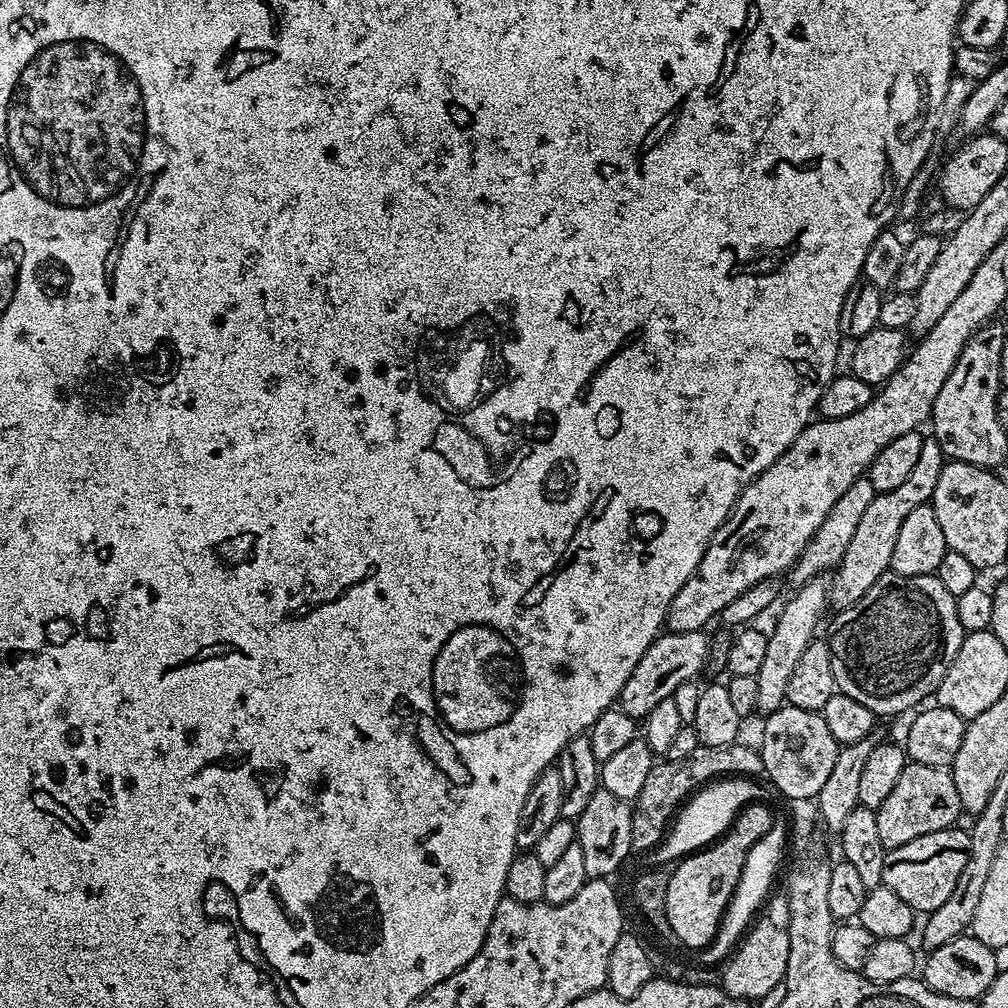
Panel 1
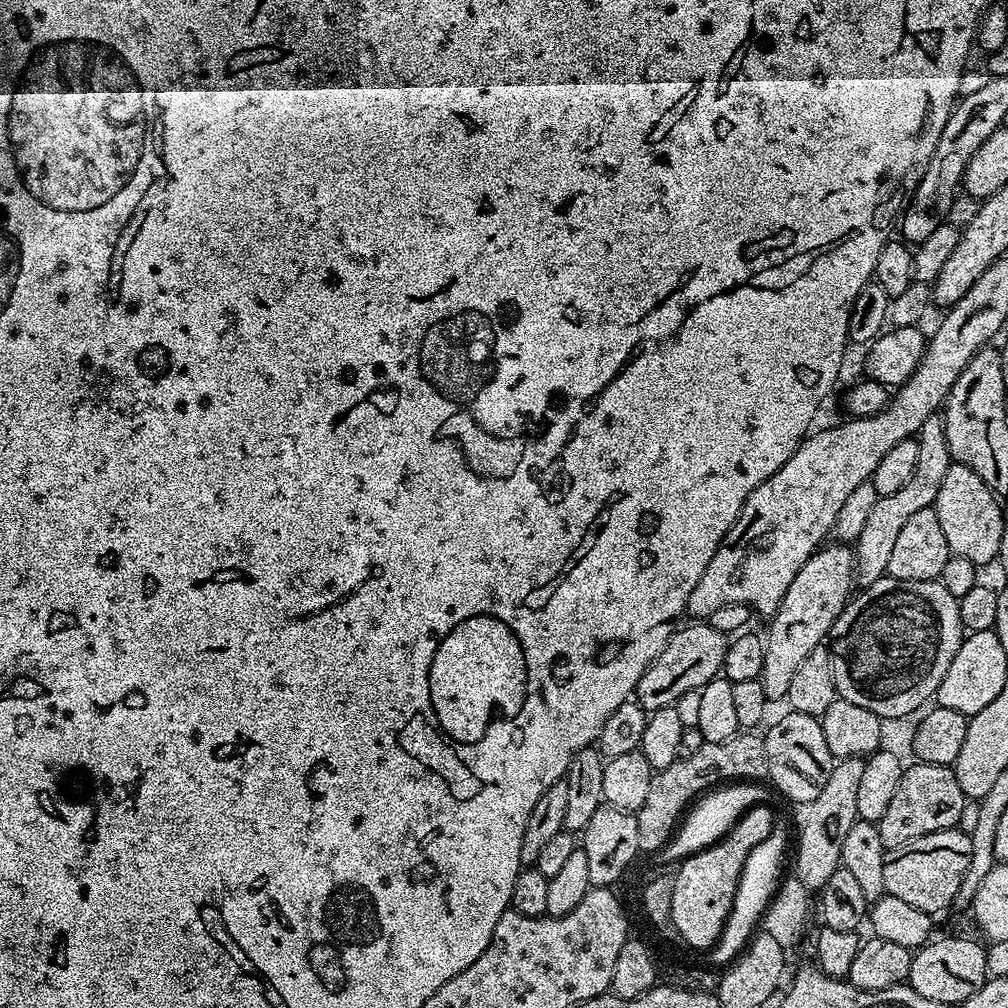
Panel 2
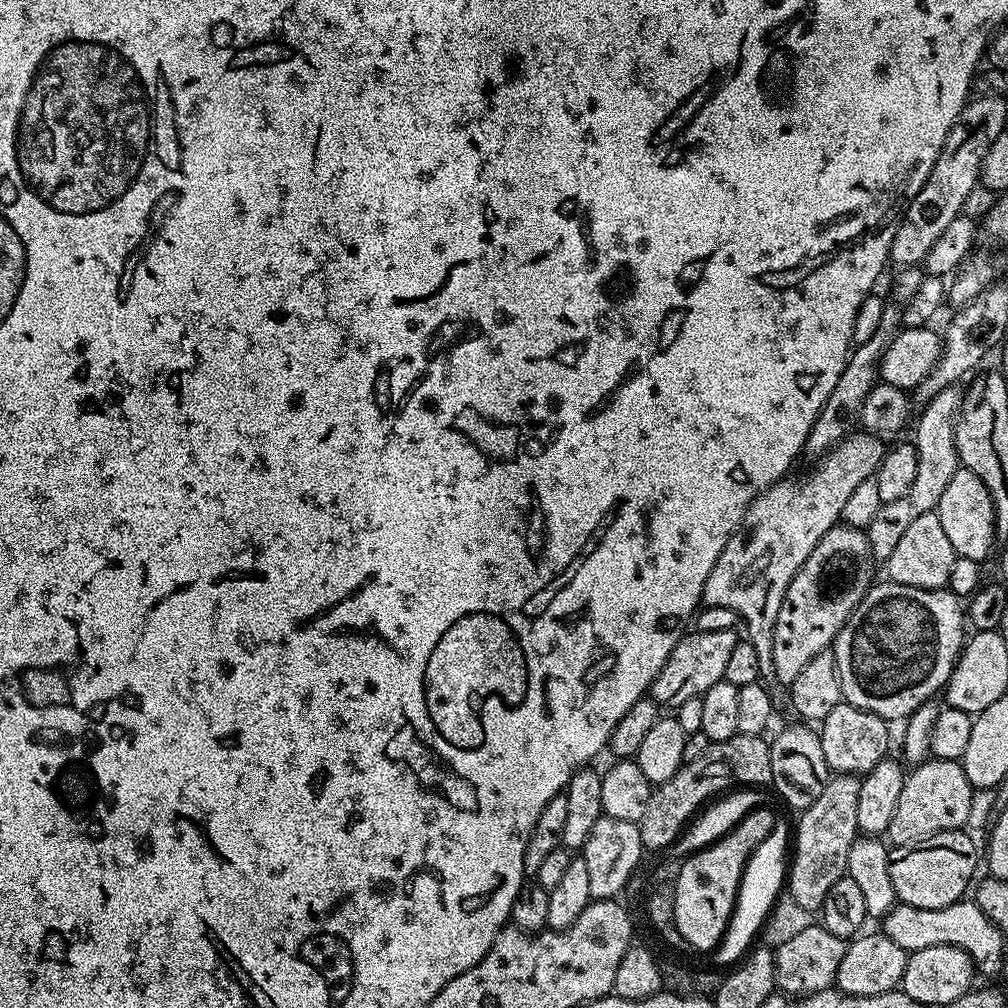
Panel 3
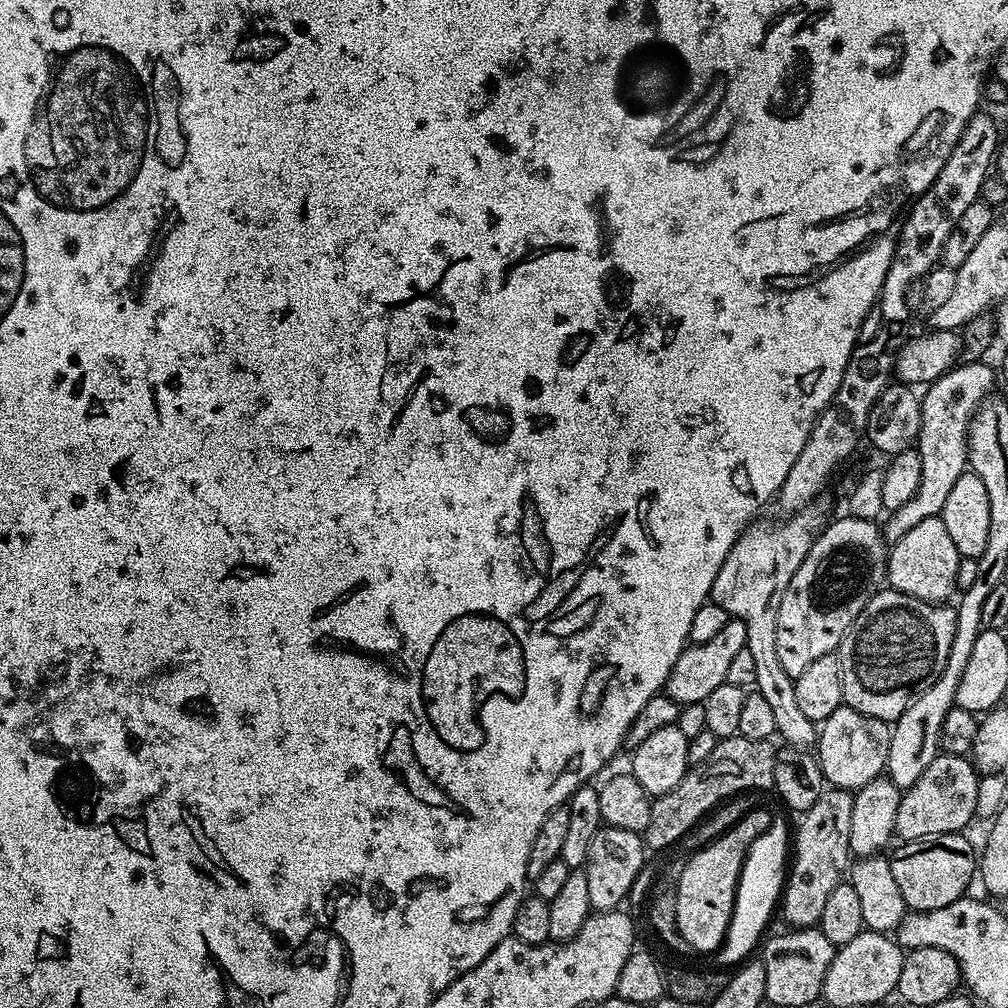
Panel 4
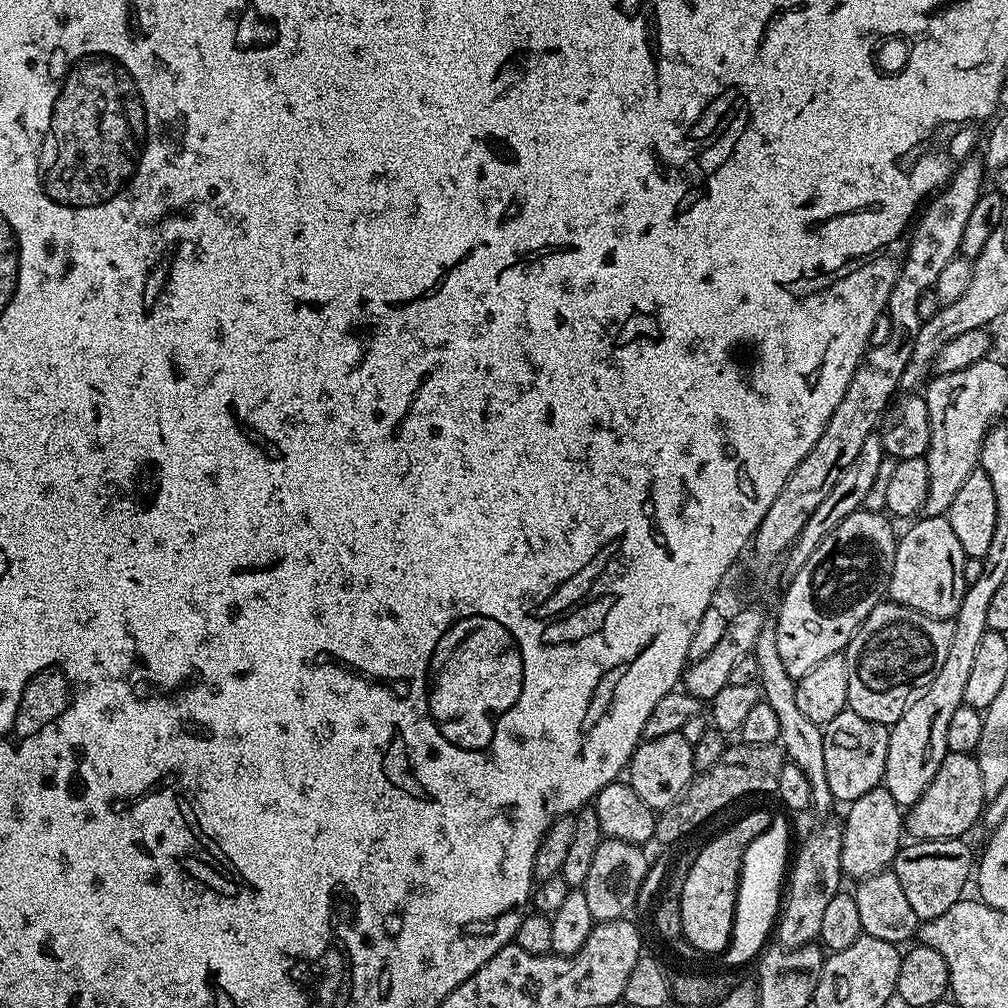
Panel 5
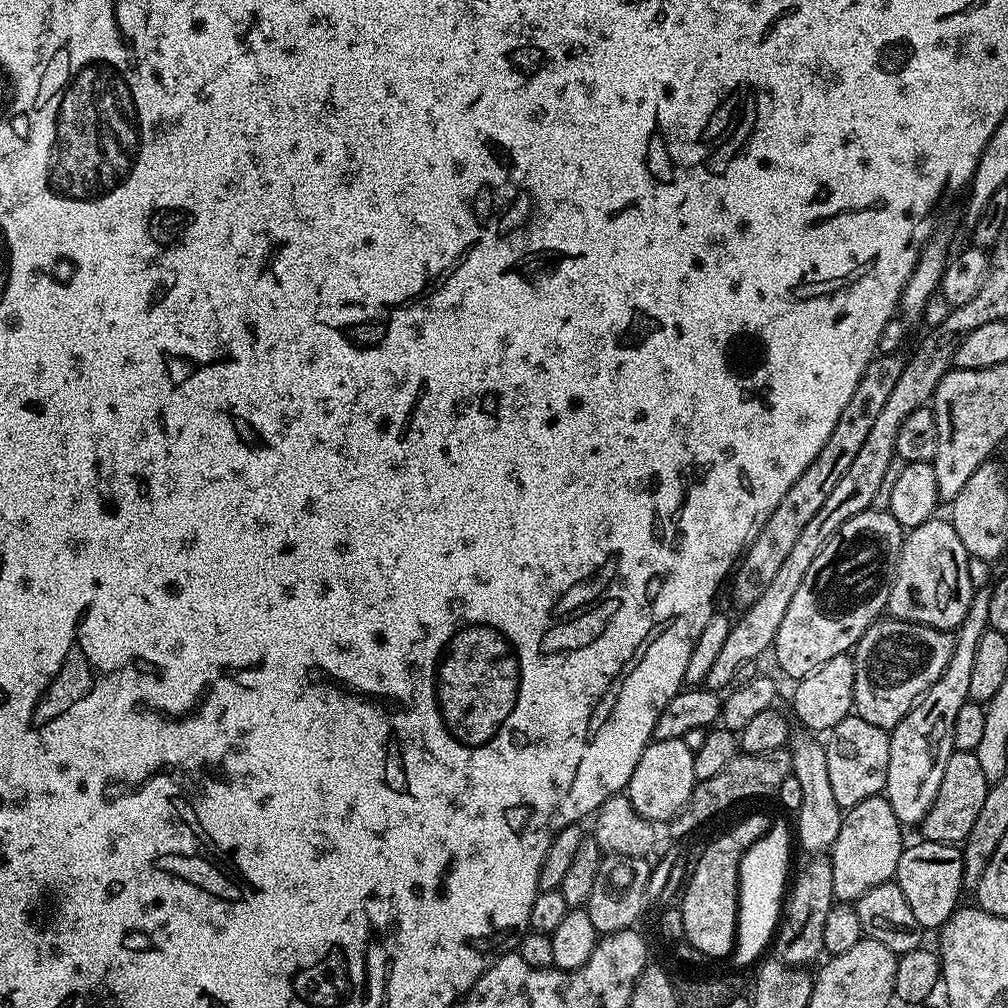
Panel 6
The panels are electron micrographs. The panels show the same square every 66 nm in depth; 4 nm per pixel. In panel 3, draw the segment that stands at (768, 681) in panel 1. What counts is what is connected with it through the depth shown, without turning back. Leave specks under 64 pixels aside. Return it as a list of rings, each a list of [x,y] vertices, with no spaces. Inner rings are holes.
[[[837,526],[821,538],[810,558],[806,558],[798,574],[794,574],[786,590],[786,598],[782,598],[782,610],[778,610],[772,667],[775,679],[780,679],[784,686],[792,685],[810,658],[831,649],[846,618],[854,614],[858,602],[862,602],[872,587],[872,571],[876,567],[878,564],[872,555],[865,529]]]

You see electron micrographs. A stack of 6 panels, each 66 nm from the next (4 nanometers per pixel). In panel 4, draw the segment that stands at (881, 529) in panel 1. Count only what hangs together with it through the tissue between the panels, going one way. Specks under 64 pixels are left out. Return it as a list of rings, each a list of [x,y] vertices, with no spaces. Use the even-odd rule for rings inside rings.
[[[979,362],[964,363],[957,363],[955,368],[923,389],[920,402],[922,426],[918,441],[918,451],[922,458],[922,486],[918,486],[918,494],[914,494],[911,502],[883,521],[882,535],[885,541],[895,542],[902,538],[902,534],[906,534],[906,530],[918,526],[918,522],[939,516],[942,506],[946,506],[946,498],[954,482],[958,482],[958,478],[968,468],[968,427],[972,425],[981,404],[989,399],[991,392],[988,391],[992,383],[997,383],[998,376],[990,366]]]

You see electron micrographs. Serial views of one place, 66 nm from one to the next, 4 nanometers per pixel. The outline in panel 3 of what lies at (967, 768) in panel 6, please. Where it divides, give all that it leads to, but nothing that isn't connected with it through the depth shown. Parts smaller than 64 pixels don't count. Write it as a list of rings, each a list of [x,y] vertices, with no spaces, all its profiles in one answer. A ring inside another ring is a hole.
[[[929,758],[915,765],[905,775],[898,807],[886,833],[889,845],[913,844],[922,838],[930,838],[939,832],[954,832],[963,829],[970,814],[970,798],[974,789],[966,770],[959,760]]]

